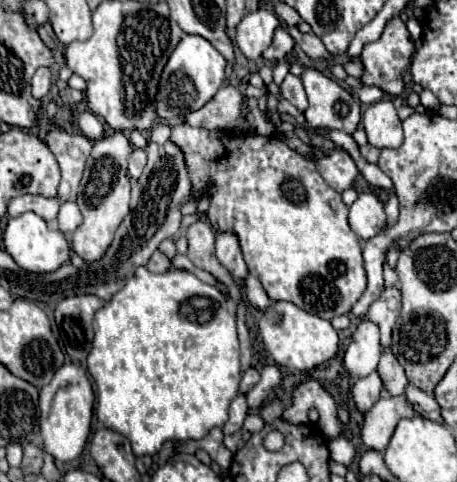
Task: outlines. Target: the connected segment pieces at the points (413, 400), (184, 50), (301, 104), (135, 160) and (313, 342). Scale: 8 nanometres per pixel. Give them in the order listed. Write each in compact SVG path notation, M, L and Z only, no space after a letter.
M409 384L409 386L407 386L407 392L405 392L405 398L407 398L407 402L415 408L417 414L423 414L423 416L429 418L429 420L441 422L441 410L439 410L439 404L435 402L433 394L427 394L427 392L423 392L421 388Z
M185 34L177 44L177 48L173 50L161 74L157 100L155 100L159 118L163 118L167 124L173 126L181 122L187 112L205 106L221 88L225 78L225 66L227 66L227 60L203 36Z
M287 76L285 78L285 82L283 82L283 96L291 104L295 104L297 110L301 110L301 112L305 112L305 108L308 107L306 92L300 78L295 78L295 76Z
M135 148L133 154L131 154L131 160L129 160L129 174L133 180L137 180L145 168L145 162L147 162L147 154L145 150L141 148Z
M271 302L271 306L259 320L259 332L265 350L273 356L273 360L291 370L309 370L313 366L319 366L325 360L331 360L337 354L339 346L339 336L331 322L309 314L291 302Z

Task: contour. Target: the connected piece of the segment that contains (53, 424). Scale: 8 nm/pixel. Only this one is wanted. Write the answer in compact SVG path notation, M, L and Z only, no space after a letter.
M65 362L53 376L51 384L43 386L39 392L39 410L41 410L41 436L45 450L59 462L75 460L89 436L91 416L93 416L95 394L91 382L81 366Z

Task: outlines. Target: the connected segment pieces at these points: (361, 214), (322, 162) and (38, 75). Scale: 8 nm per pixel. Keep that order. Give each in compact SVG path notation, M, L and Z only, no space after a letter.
M371 192L359 194L359 198L349 208L349 224L351 224L351 230L359 238L363 238L363 240L369 240L369 238L377 236L385 228L385 222L387 222L385 206Z
M339 150L327 154L325 158L315 160L315 164L317 164L319 172L323 172L325 182L337 192L351 188L355 176L359 172L357 166L353 164L353 158L347 152L339 152Z
M39 68L31 80L31 94L41 100L49 94L51 90L51 70L49 68Z

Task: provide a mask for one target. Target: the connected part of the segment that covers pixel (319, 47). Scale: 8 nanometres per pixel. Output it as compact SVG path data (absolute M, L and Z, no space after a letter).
M283 24L283 28L287 28L287 32L293 36L293 40L301 46L301 50L309 56L309 58L331 58L331 54L327 52L327 48L325 48L325 44L315 36L315 34L303 34L303 32L299 32L299 28L295 28L295 26L285 26Z

